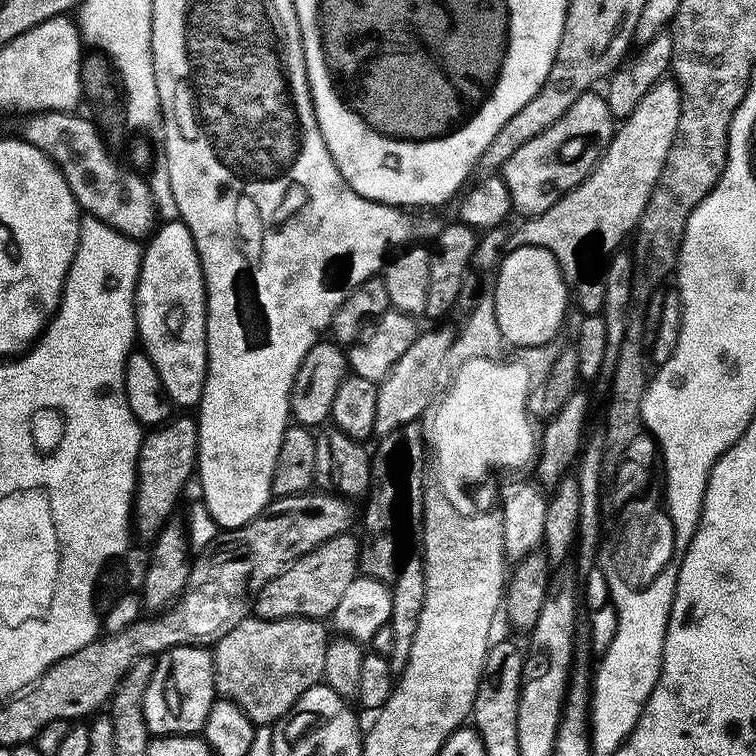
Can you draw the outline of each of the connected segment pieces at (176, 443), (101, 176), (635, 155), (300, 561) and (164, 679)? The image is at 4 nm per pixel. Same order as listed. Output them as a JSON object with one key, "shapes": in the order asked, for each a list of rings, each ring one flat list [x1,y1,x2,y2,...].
{"shapes":[[[173,415,167,422,153,427,140,444,136,463,136,498,134,501,134,532,147,541,155,539,176,508,188,479,193,479,200,455,200,425,191,415]],[[75,111,31,113,25,119,28,121,24,124,23,139,53,160,66,178,76,203,87,215,106,222,106,226,114,226,114,230,132,240,143,241,151,237,158,217,147,179,131,167,123,168,108,153,101,129,93,121,92,125,86,117,76,115,80,114]],[[675,79,659,80,647,93,638,106,634,106,634,114,623,117,624,124,615,129,608,149,600,156,595,170,574,190,570,190,546,214,525,219,517,232,510,236,513,245,534,244,548,248,561,266,576,264,583,258,584,252,593,248,596,252,611,254,621,247,624,239,631,237,636,224,642,218,642,210,646,210,646,202,658,182,658,174,662,174,662,166,666,166,666,154,670,154,670,146,674,142,674,134,678,130,680,117,680,88]],[[346,531,322,542,322,546,298,558,289,568,282,570,282,574,270,578,254,598,254,615,263,620,306,618,323,621,331,617,342,594,346,594,350,582,354,582,360,572,362,544,352,535,351,531]],[[199,644,170,648,167,652,159,653,156,669,150,678,150,686,146,686,144,699,144,713,146,726,152,736,190,736,203,729,206,718,212,709,212,701,217,699,218,693,214,682,214,662,211,651]]]}

